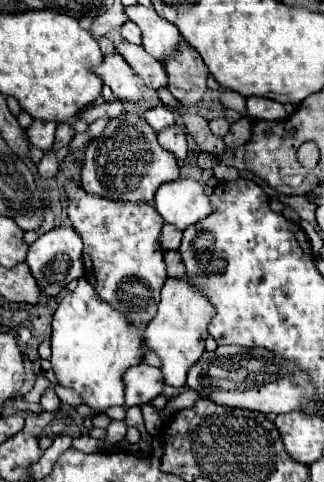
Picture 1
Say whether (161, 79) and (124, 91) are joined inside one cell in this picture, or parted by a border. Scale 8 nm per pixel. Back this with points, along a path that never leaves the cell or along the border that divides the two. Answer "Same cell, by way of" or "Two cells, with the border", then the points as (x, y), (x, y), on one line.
Two cells, with the border (114, 52), (117, 52), (125, 59), (131, 66), (131, 69), (139, 75), (143, 85)

